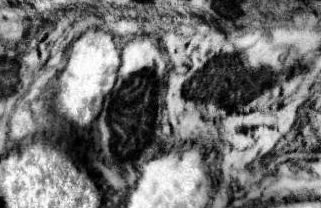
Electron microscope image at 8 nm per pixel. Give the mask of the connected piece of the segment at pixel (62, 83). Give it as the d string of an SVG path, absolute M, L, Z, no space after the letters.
M92 28L76 38L68 48L68 62L64 70L58 72L56 104L52 112L74 128L90 128L90 124L102 112L104 98L112 92L116 82L116 72L120 66L120 52L116 48L114 36L110 32Z

